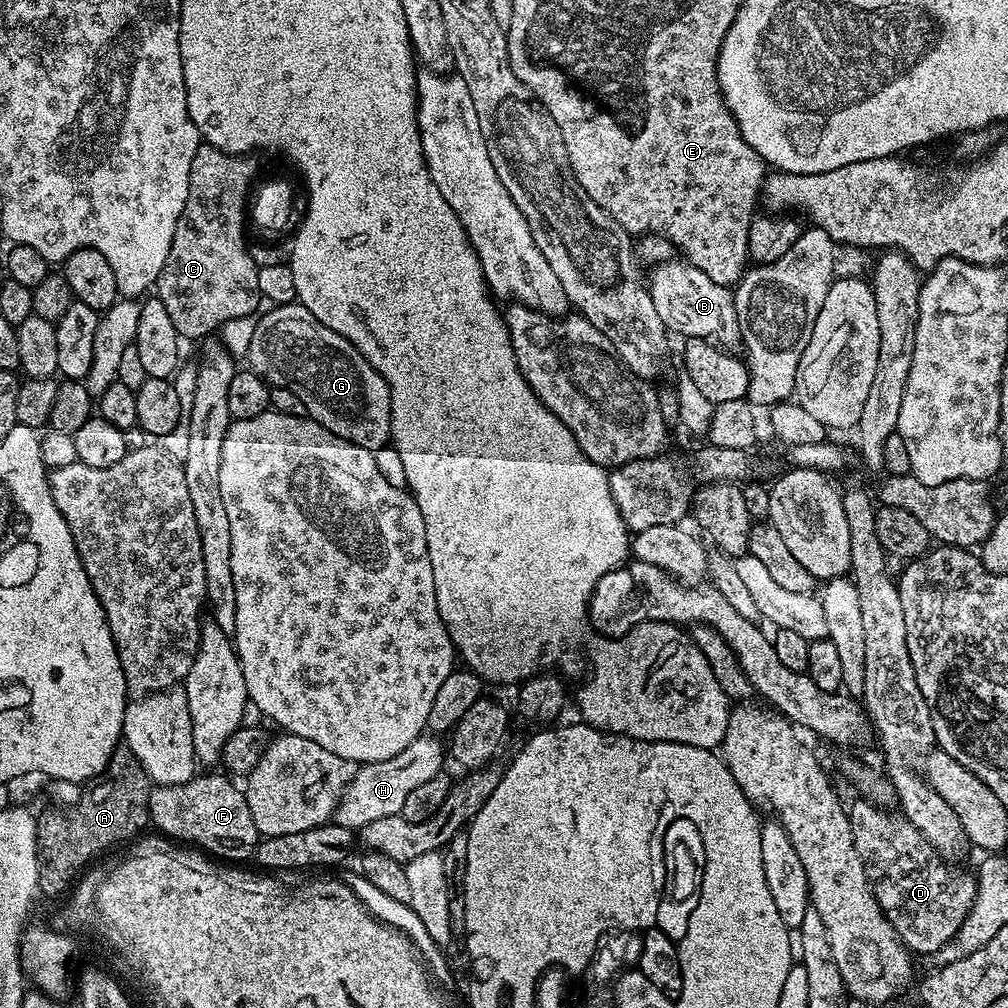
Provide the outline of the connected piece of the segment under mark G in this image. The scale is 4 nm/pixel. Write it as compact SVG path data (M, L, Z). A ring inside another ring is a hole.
M299 302L277 304L267 310L269 312L264 317L256 320L246 357L247 367L257 372L265 384L293 391L298 400L305 403L307 415L335 436L369 450L387 445L392 434L390 390L382 374L378 374L378 370L374 370L374 366L370 366L370 362L366 362L366 358L362 358L362 354L358 354L358 350L346 342L342 334L334 334L334 330L322 326L322 322L318 322L318 318L314 318L314 314L310 314L310 310Z

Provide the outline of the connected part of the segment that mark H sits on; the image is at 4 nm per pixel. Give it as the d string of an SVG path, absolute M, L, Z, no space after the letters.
M421 734L417 740L410 742L410 746L406 746L406 750L402 750L402 754L382 762L359 765L338 802L334 813L335 823L359 830L370 826L370 822L378 822L378 818L401 815L406 806L406 798L415 788L445 771L446 748L436 740L439 739L435 735Z

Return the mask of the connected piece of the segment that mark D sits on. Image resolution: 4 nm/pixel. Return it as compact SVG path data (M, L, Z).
M856 798L852 808L850 804L850 819L854 850L858 850L858 858L862 860L874 898L894 926L898 938L913 954L931 954L946 946L946 942L950 942L950 938L958 934L962 922L966 922L966 914L970 914L970 906L974 906L975 875L971 871L959 872L958 869L952 868L956 866L945 860L943 856L939 856L934 846L930 846L930 842L926 842L926 838L922 838L922 834L918 834L918 830L914 830L914 826L910 826L910 822L905 820L903 815L887 807L880 807L869 800Z

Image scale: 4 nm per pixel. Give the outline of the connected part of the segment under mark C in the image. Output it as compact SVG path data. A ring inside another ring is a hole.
M201 143L200 148L197 150L197 152L194 154L194 162L190 162L190 194L186 198L186 206L182 210L182 214L178 218L178 222L176 223L176 229L174 230L174 242L170 246L170 254L166 258L166 266L162 266L162 274L156 279L155 285L154 285L154 296L155 299L158 299L162 302L162 306L166 306L166 311L170 314L170 319L174 321L174 330L178 335L181 336L185 341L188 340L200 340L203 341L205 338L203 336L208 336L211 334L212 331L223 329L224 324L226 322L230 322L234 318L242 318L243 316L252 316L253 313L255 313L256 308L256 300L259 301L261 299L260 291L258 290L258 268L256 267L256 263L254 262L254 258L250 258L250 254L248 253L248 246L249 241L247 239L244 240L244 220L246 224L246 201L249 199L250 196L250 190L248 192L248 187L252 184L252 179L256 176L256 159L257 157L252 154L245 154L243 156L231 156L228 152L223 152L222 150L218 150L215 148L213 144L206 144Z

